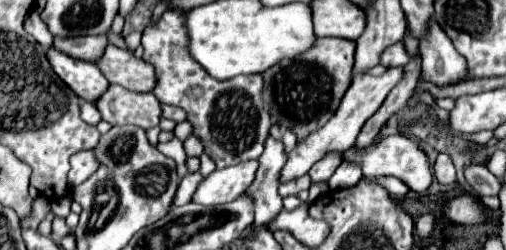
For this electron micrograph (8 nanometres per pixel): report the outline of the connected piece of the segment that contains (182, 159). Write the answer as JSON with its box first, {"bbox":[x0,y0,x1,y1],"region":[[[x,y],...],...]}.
{"bbox":[158,138,188,178],"region":[[[174,138],[174,140],[168,142],[168,144],[158,144],[158,150],[160,150],[164,156],[168,156],[168,158],[172,158],[172,160],[176,162],[176,172],[178,172],[180,178],[184,178],[184,176],[188,174],[188,168],[186,168],[186,158],[188,158],[188,156],[186,156],[180,140]]]}

